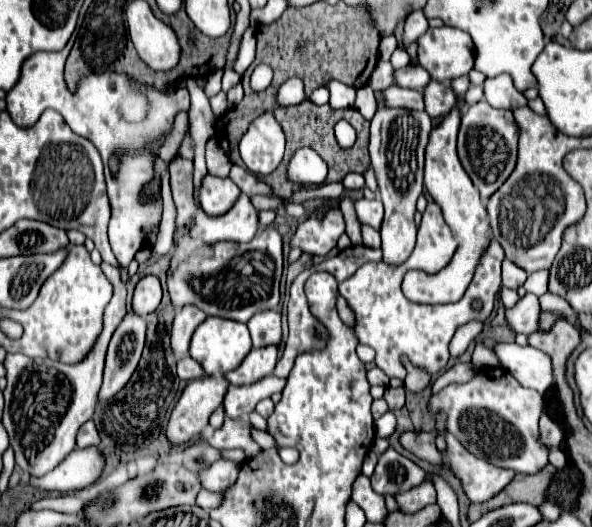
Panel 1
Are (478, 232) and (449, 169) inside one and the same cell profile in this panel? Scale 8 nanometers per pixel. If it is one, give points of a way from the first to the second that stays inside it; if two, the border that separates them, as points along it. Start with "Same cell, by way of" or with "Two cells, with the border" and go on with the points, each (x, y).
Same cell, by way of (477, 238), (460, 223)

